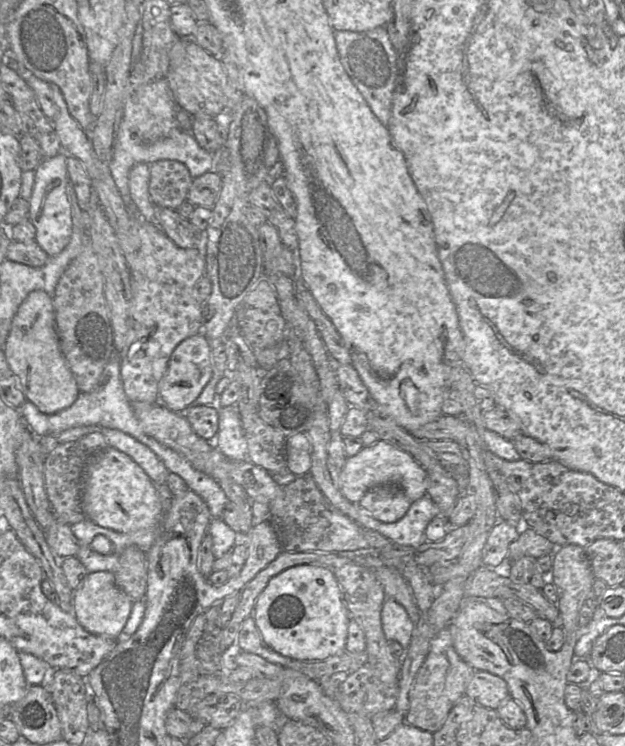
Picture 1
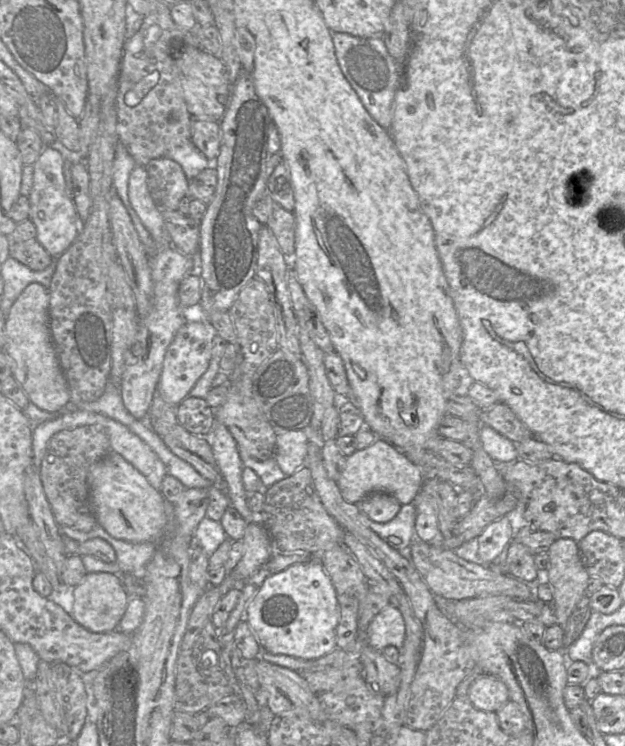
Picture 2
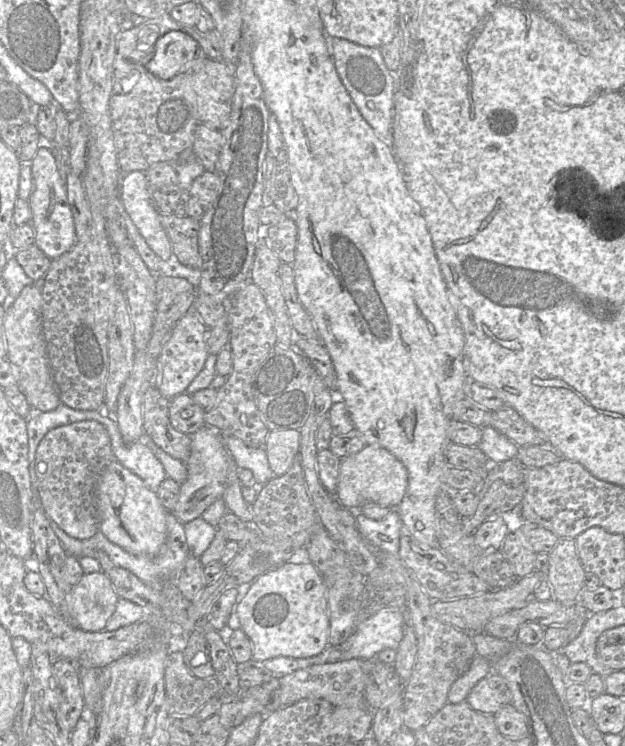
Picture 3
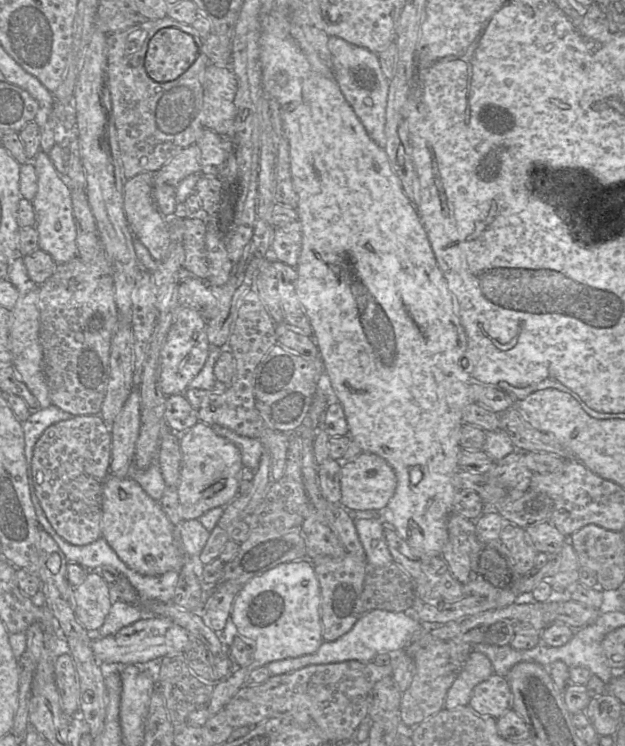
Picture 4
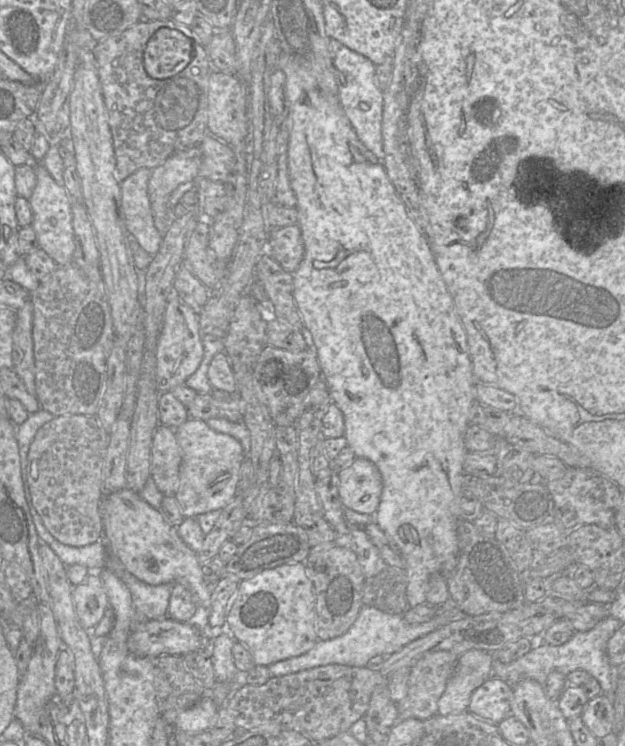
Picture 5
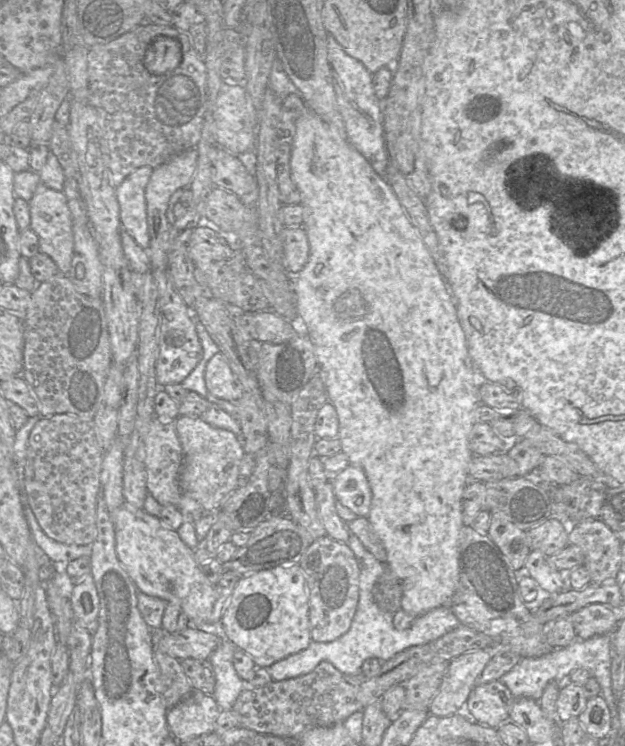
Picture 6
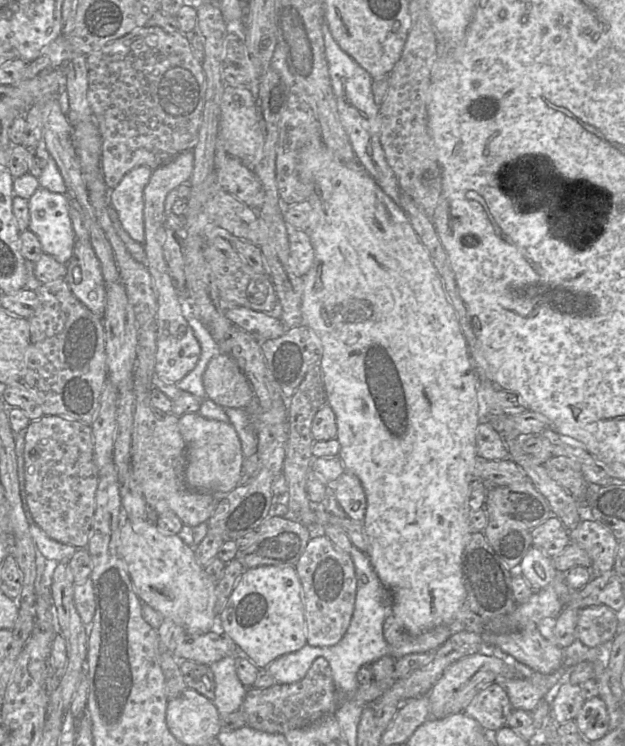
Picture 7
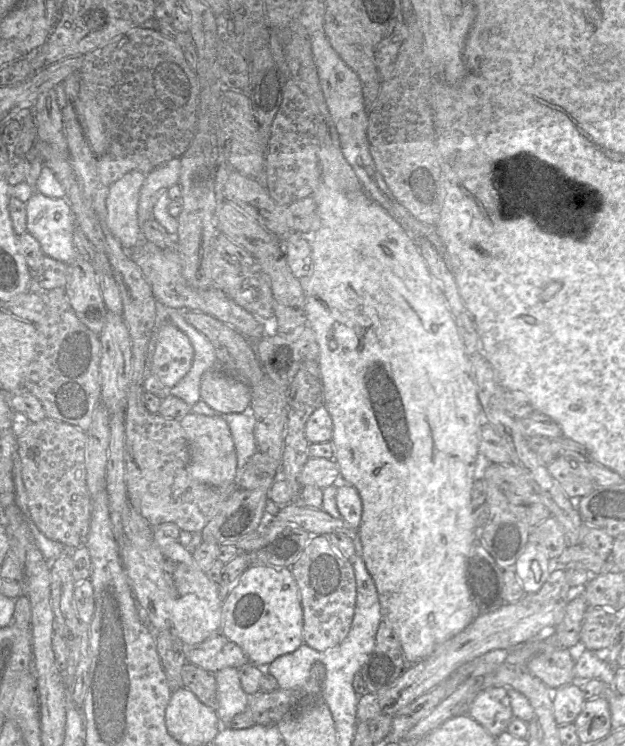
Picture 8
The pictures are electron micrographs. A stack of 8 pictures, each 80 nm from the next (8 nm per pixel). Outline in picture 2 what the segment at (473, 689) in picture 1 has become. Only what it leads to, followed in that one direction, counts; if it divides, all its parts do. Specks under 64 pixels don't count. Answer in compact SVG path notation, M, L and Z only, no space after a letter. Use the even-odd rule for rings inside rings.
M488 673L480 674L470 685L466 698L474 708L496 712L510 701L506 684Z

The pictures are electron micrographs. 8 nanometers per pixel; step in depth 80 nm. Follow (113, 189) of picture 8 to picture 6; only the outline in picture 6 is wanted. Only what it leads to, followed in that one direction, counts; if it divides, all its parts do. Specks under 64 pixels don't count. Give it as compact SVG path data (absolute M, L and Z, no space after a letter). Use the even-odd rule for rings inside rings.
M149 166L140 167L115 188L122 228L145 250L150 242L145 189L152 171Z

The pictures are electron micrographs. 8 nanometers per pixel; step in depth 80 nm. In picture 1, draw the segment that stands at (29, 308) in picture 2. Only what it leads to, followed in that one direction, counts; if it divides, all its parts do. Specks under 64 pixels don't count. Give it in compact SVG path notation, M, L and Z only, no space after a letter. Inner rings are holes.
M31 291L20 304L12 319L3 352L26 400L41 412L53 414L61 411L78 397L77 383L60 349L53 300L45 291Z

